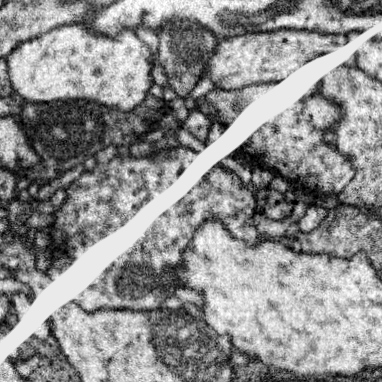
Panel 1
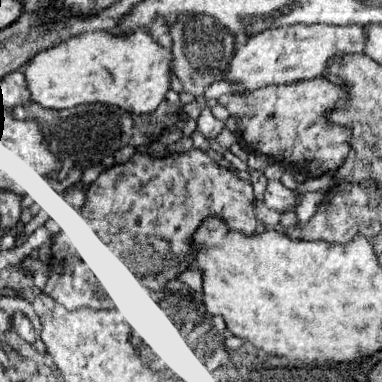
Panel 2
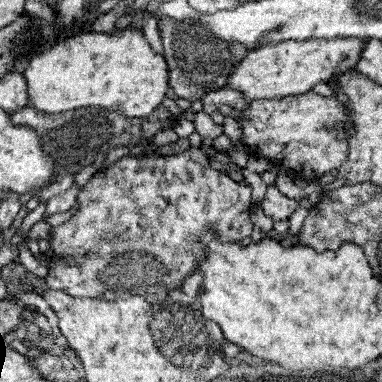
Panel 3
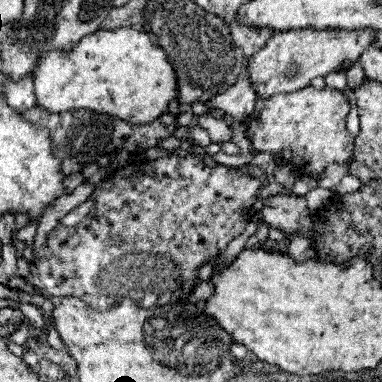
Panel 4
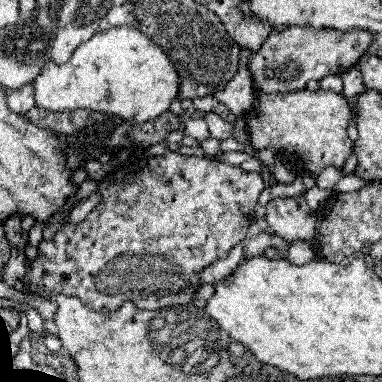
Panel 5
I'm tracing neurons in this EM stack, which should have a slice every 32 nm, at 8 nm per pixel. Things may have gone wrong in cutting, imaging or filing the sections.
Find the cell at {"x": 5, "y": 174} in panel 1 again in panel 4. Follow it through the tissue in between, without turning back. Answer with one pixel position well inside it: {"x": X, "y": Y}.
{"x": 5, "y": 226}

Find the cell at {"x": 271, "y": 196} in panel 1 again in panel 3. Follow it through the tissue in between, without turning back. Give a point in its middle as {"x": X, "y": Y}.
{"x": 275, "y": 204}

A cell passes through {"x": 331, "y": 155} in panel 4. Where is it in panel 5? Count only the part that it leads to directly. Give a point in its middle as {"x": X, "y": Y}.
{"x": 312, "y": 128}

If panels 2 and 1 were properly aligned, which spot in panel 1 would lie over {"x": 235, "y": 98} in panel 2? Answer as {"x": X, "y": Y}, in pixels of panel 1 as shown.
{"x": 225, "y": 95}

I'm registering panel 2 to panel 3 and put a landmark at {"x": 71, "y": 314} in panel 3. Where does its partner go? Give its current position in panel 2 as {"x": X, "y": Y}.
{"x": 56, "y": 323}

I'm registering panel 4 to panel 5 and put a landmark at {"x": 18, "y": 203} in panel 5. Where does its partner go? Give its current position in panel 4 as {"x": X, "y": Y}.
{"x": 10, "y": 207}

